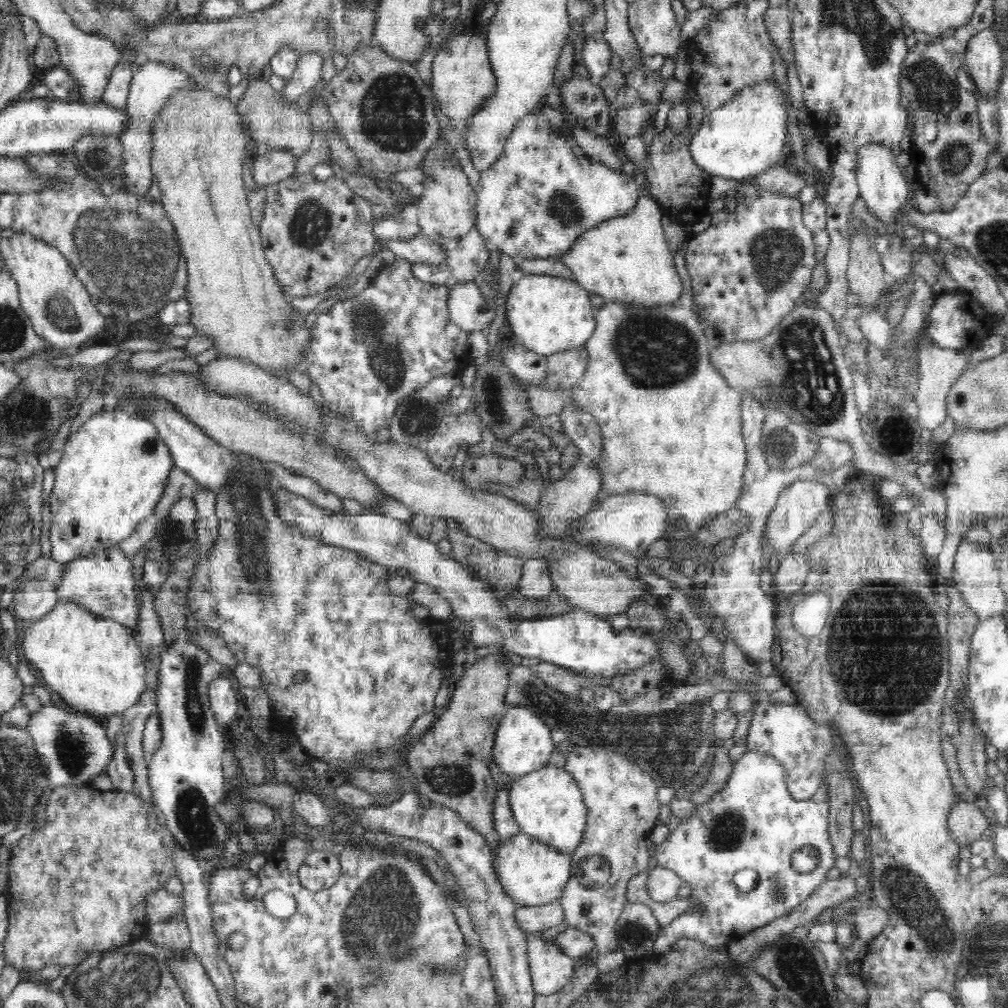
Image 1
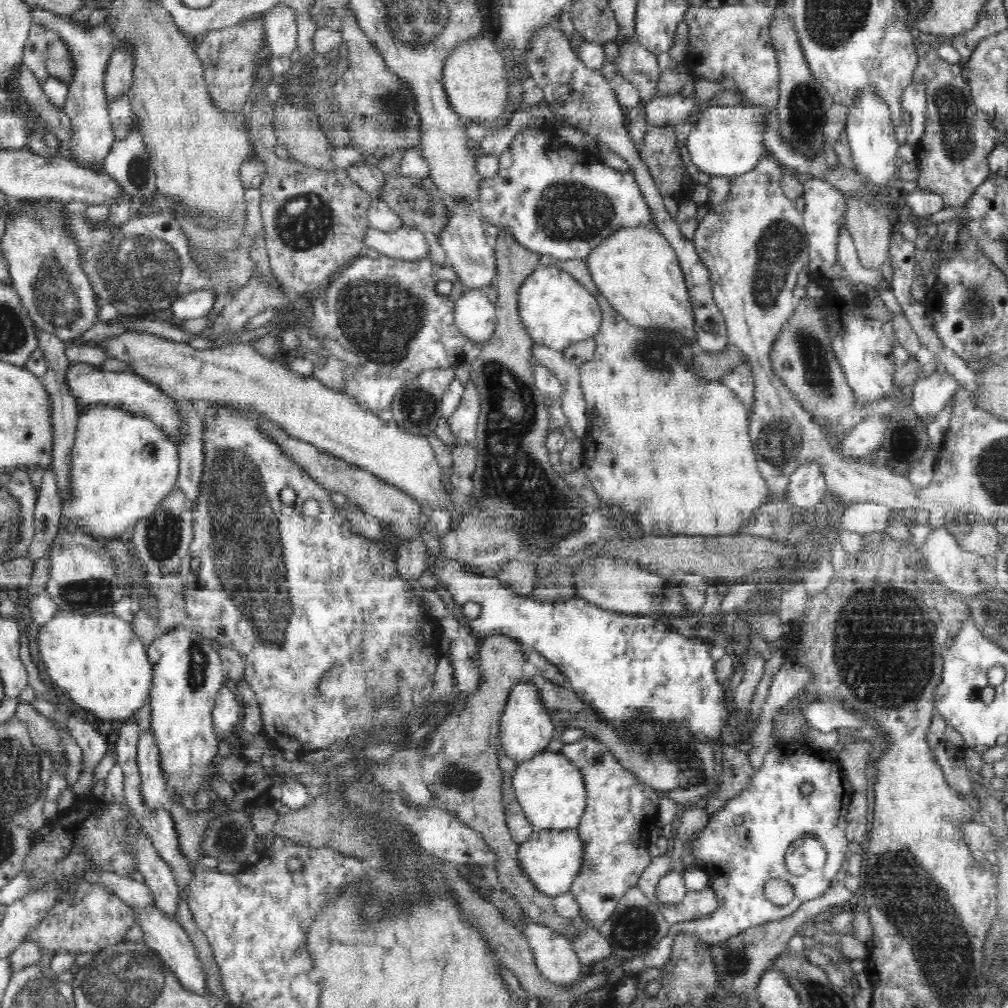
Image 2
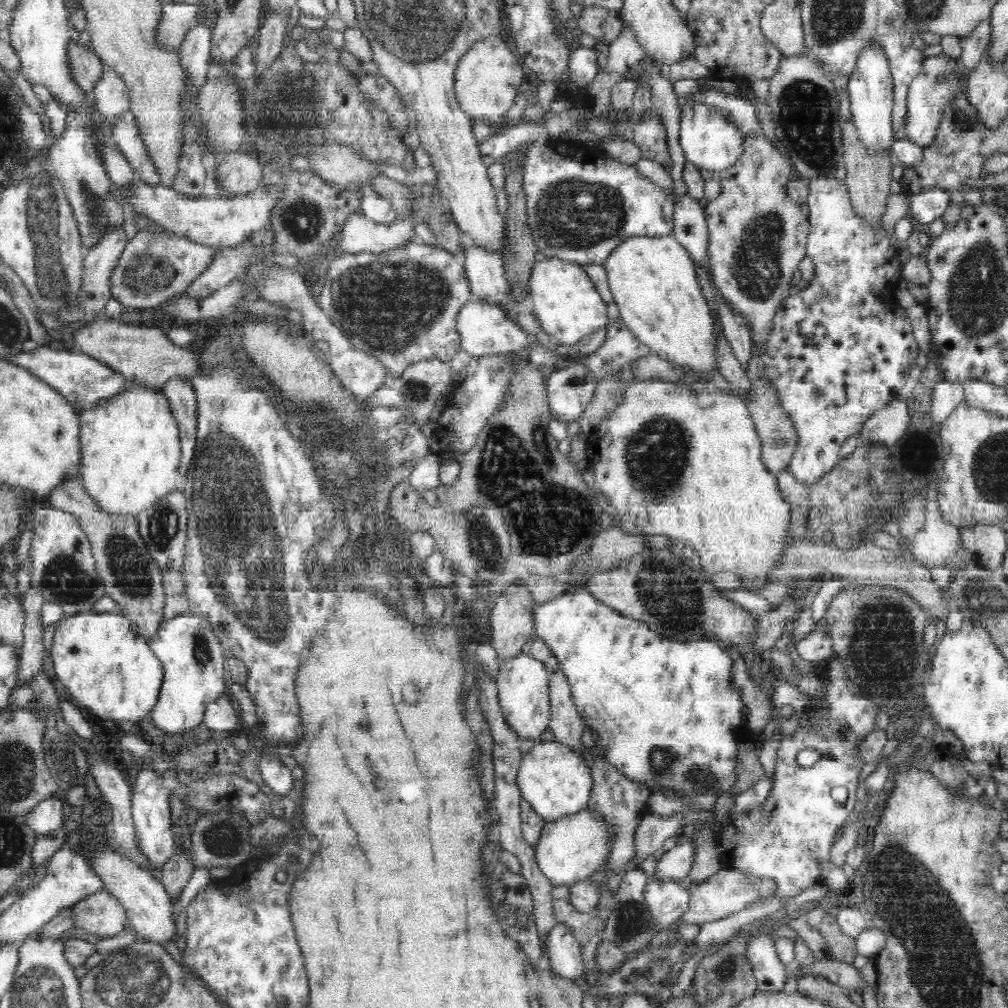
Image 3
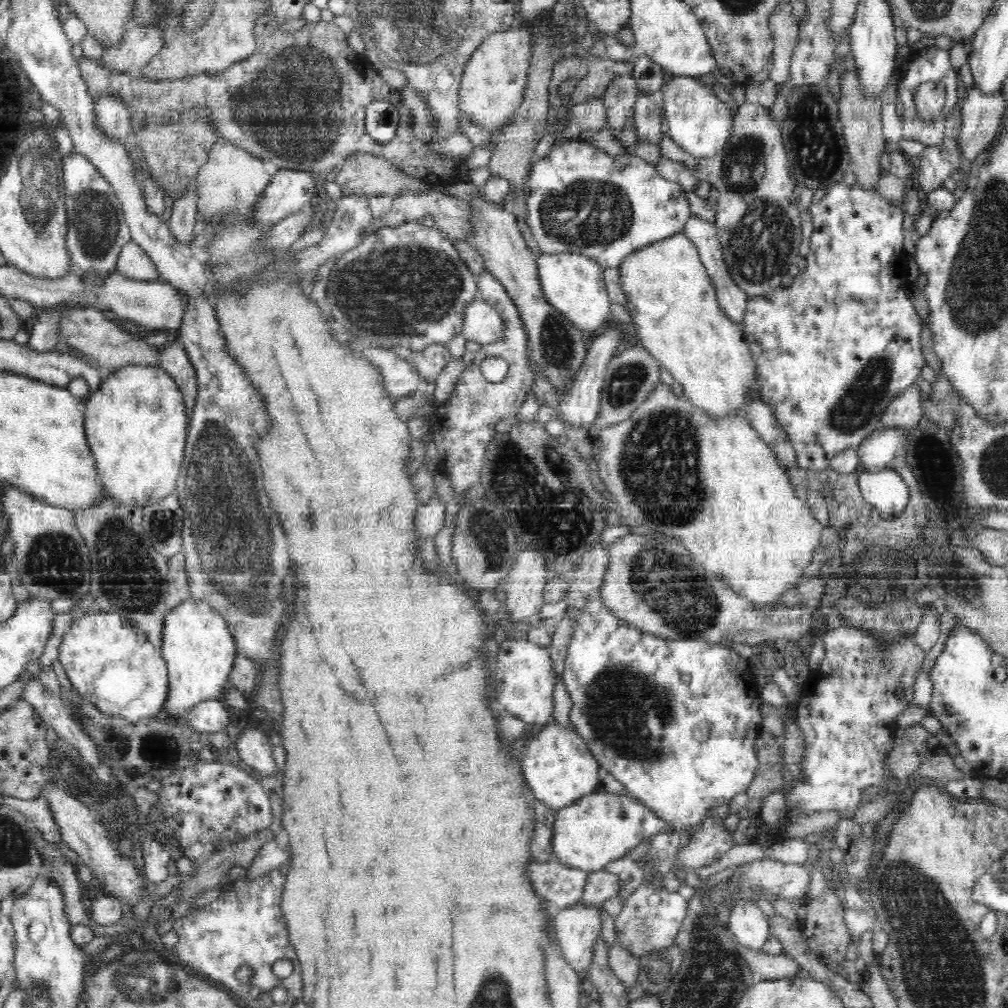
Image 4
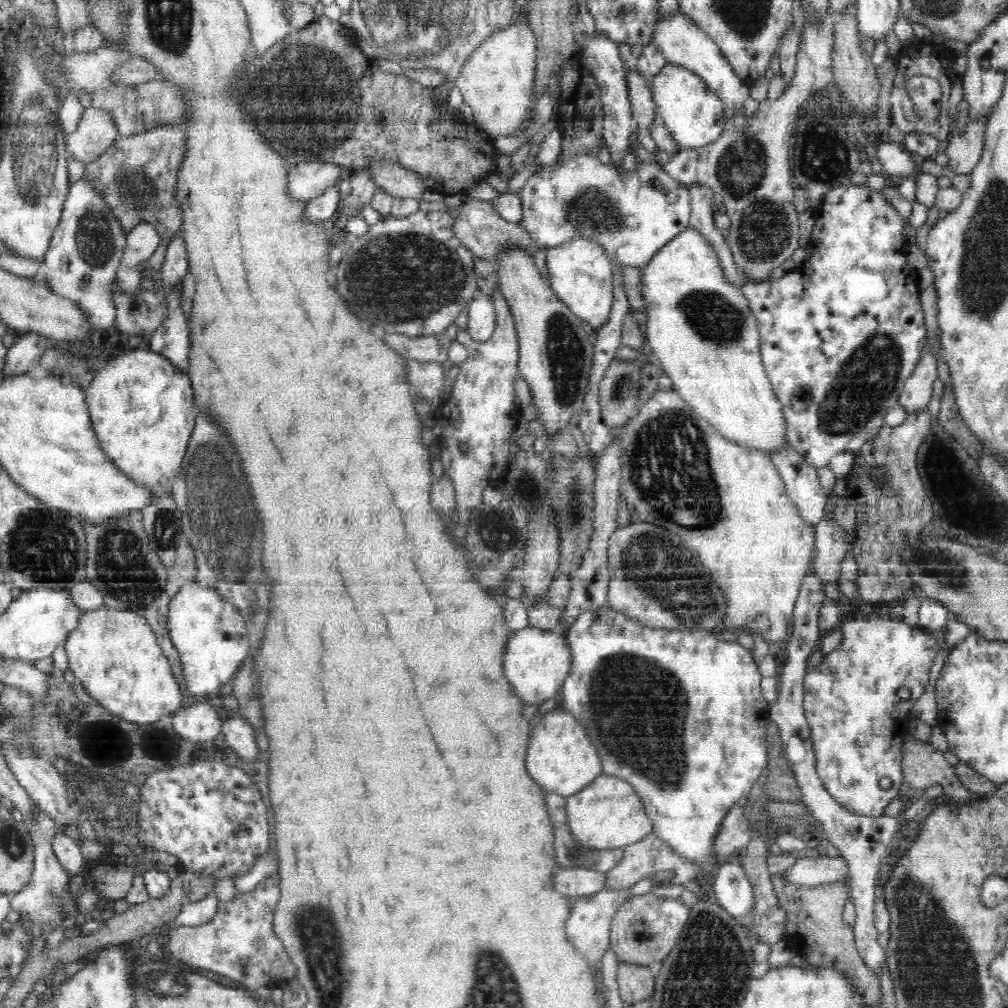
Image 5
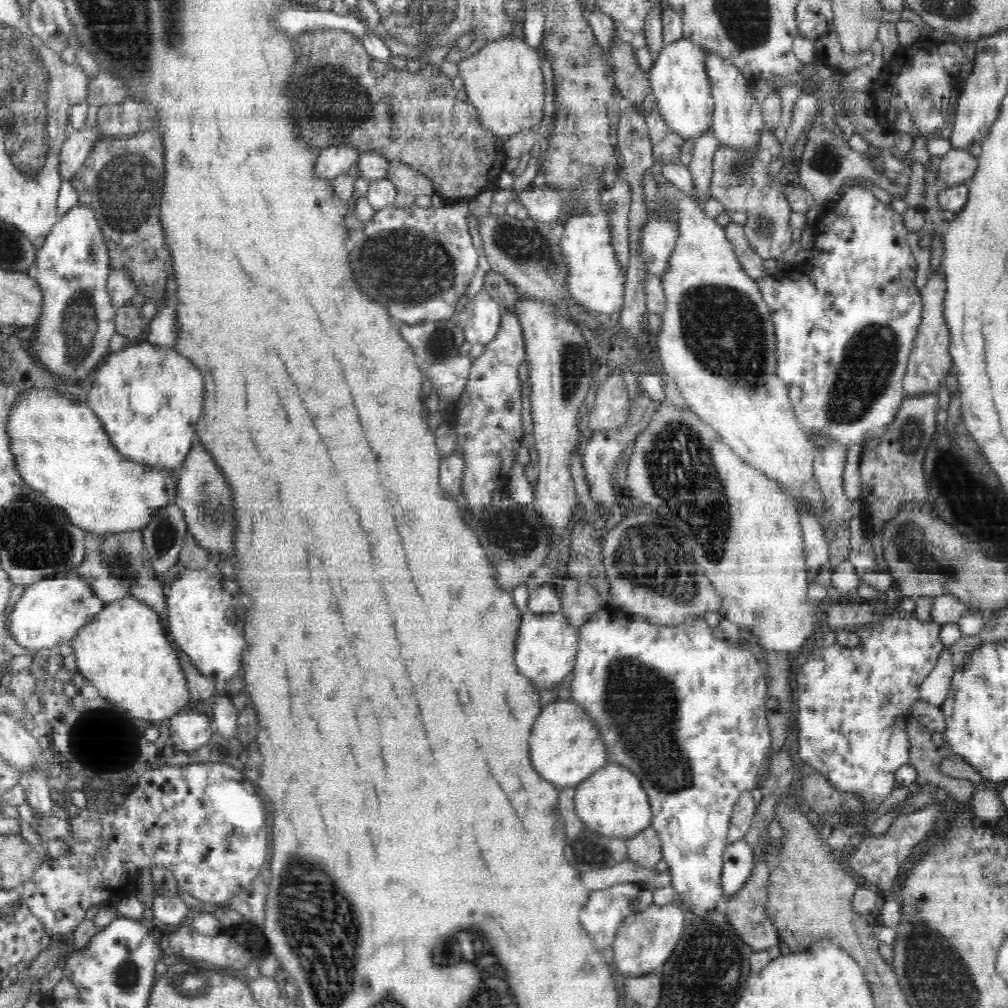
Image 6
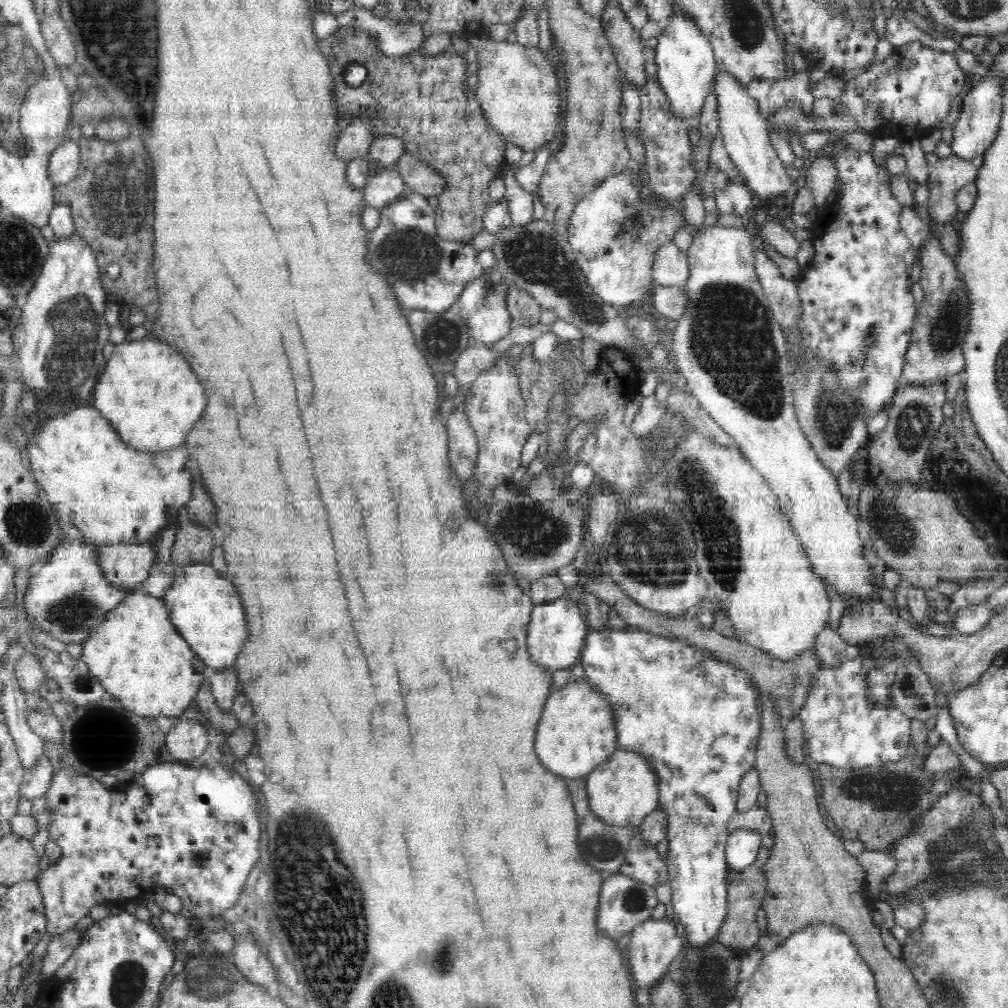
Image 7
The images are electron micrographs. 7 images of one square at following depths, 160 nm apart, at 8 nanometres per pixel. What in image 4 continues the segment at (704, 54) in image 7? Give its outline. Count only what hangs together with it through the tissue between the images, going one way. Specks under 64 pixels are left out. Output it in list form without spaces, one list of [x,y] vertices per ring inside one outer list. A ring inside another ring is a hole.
[[[673,75],[666,85],[663,102],[665,130],[692,158],[714,157],[724,149],[732,134],[732,109],[716,97],[710,86],[694,77]]]

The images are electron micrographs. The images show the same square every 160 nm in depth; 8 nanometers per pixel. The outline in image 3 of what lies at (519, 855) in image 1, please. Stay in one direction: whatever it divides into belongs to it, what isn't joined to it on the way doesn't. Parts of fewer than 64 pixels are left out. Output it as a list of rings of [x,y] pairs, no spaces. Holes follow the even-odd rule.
[[[585,807],[576,814],[570,814],[570,816],[547,822],[543,826],[539,841],[533,848],[534,856],[542,874],[553,884],[553,887],[560,884],[573,885],[576,881],[585,880],[593,872],[603,867],[603,864],[607,862],[607,856],[611,852],[612,838],[614,838],[614,830],[611,828],[606,816],[603,816],[603,813],[595,812],[594,809]]]

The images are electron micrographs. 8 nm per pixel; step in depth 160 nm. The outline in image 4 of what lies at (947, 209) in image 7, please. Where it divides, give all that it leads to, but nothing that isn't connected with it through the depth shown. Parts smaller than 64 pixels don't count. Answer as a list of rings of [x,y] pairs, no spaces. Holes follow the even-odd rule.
[[[974,84],[960,107],[961,127],[957,141],[963,158],[974,164],[1000,128],[1000,116],[1004,116],[1004,96],[1002,92],[986,95]]]

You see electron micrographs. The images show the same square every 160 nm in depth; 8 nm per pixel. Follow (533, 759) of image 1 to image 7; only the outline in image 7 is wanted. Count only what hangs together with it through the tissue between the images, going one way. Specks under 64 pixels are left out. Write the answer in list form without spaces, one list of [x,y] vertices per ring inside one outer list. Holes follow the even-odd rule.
[[[557,597],[544,604],[535,605],[528,625],[528,653],[532,661],[550,674],[558,670],[573,667],[580,663],[581,652],[589,633],[587,620],[580,614],[578,604],[572,600]]]

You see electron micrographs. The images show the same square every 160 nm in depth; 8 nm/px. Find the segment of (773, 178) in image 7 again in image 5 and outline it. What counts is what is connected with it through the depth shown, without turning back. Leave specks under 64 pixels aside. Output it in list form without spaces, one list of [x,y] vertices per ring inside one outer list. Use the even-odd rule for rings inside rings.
[[[676,11],[666,17],[658,15],[658,23],[655,24],[651,43],[654,46],[659,46],[658,50],[667,64],[678,64],[695,72],[704,80],[707,87],[720,97],[724,105],[724,123],[725,118],[730,120],[736,114],[736,110],[742,106],[742,102],[750,96],[750,88],[742,84],[742,79],[736,76],[735,69],[722,54],[720,47],[682,11]]]

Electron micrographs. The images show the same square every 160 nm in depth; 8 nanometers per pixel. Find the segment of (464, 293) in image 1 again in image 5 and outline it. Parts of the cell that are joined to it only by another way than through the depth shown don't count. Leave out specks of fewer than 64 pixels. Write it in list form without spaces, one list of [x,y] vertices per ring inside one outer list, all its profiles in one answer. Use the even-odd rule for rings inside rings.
[[[482,294],[468,306],[466,334],[478,343],[485,343],[494,334],[496,320],[497,312],[491,298]]]

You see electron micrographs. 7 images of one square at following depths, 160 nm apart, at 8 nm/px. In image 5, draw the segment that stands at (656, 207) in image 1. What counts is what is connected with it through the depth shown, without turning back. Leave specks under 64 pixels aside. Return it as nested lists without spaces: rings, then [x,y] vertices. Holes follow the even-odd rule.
[[[689,226],[680,235],[675,236],[670,243],[665,244],[658,252],[656,252],[651,262],[641,268],[642,276],[640,291],[642,291],[642,299],[645,303],[646,312],[646,342],[660,360],[664,374],[672,380],[672,390],[676,391],[692,408],[696,414],[708,420],[716,431],[724,436],[724,439],[732,440],[732,442],[748,447],[752,450],[764,451],[764,454],[772,456],[776,451],[782,451],[784,447],[790,445],[788,439],[788,430],[784,424],[783,405],[780,404],[779,398],[773,391],[771,381],[768,380],[766,369],[763,367],[761,359],[760,335],[758,324],[754,313],[751,311],[748,298],[744,297],[744,292],[740,286],[734,286],[730,280],[727,280],[726,272],[723,272],[722,264],[714,248],[711,247],[710,241],[704,234],[700,234],[699,230]]]

